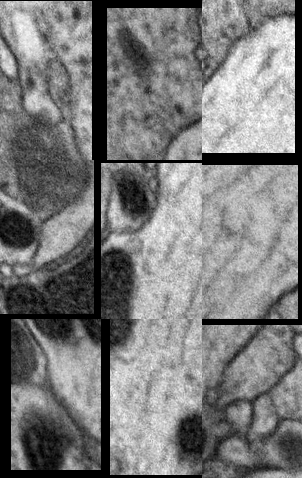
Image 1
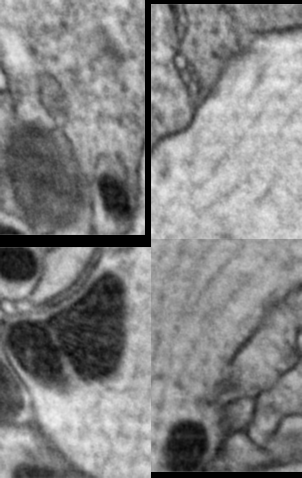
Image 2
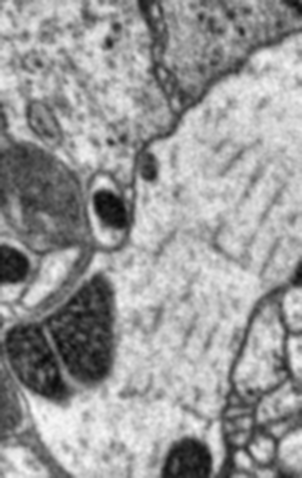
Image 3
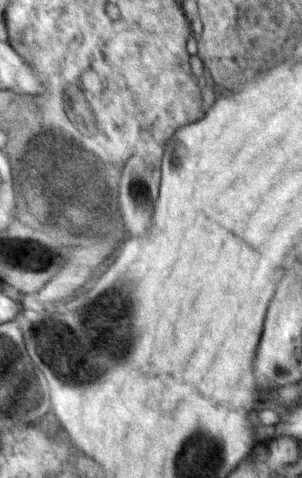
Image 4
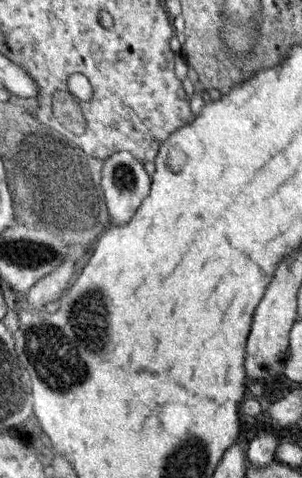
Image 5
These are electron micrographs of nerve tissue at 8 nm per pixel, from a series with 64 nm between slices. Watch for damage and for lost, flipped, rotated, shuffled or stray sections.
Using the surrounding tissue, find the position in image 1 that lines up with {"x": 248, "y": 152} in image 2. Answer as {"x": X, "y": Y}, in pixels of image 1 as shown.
{"x": 247, "y": 135}

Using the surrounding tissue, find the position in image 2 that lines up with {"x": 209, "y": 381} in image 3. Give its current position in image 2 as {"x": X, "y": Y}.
{"x": 210, "y": 361}

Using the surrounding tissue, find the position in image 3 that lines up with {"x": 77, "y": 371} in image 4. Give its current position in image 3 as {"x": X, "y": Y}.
{"x": 53, "y": 387}

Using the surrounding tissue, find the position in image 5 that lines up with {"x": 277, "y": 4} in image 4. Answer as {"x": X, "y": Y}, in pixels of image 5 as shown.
{"x": 259, "y": 3}

